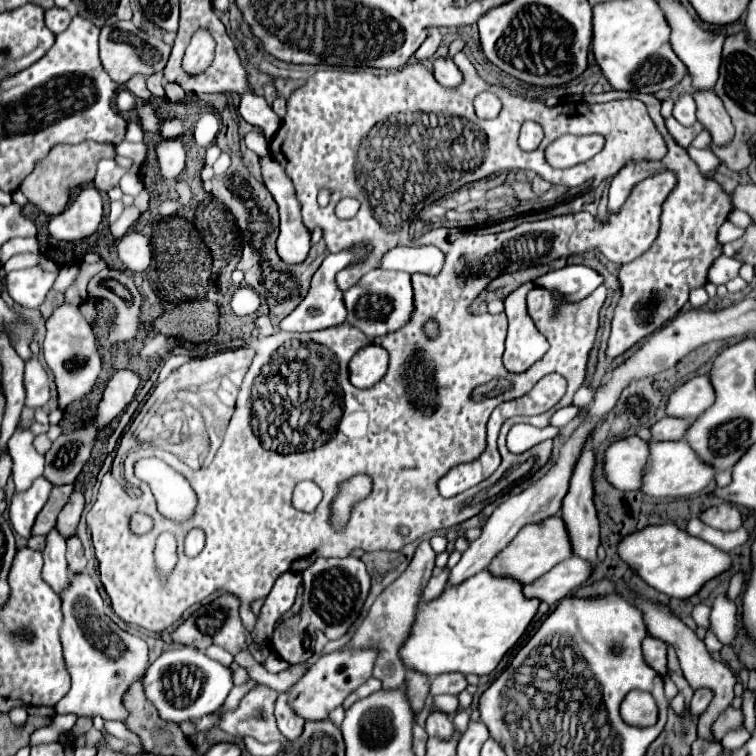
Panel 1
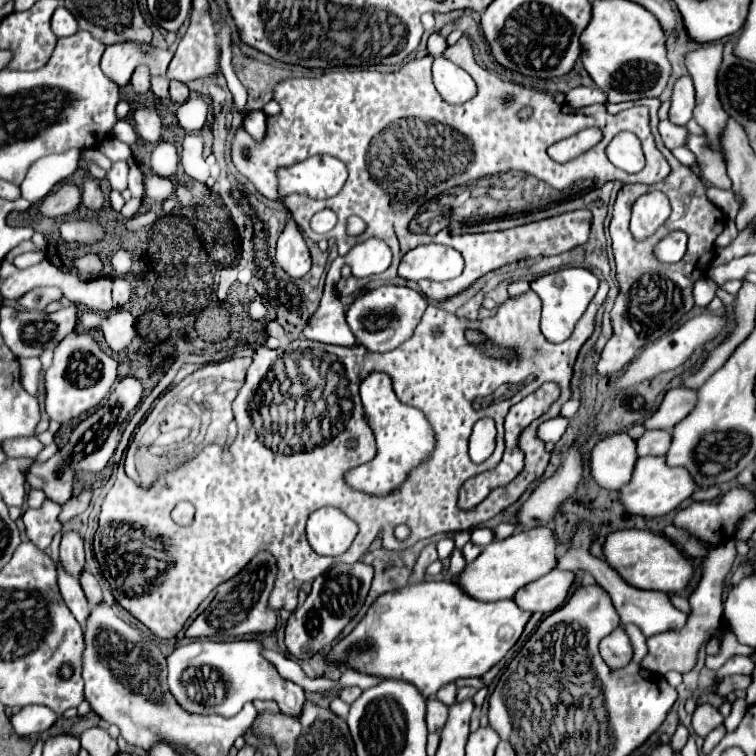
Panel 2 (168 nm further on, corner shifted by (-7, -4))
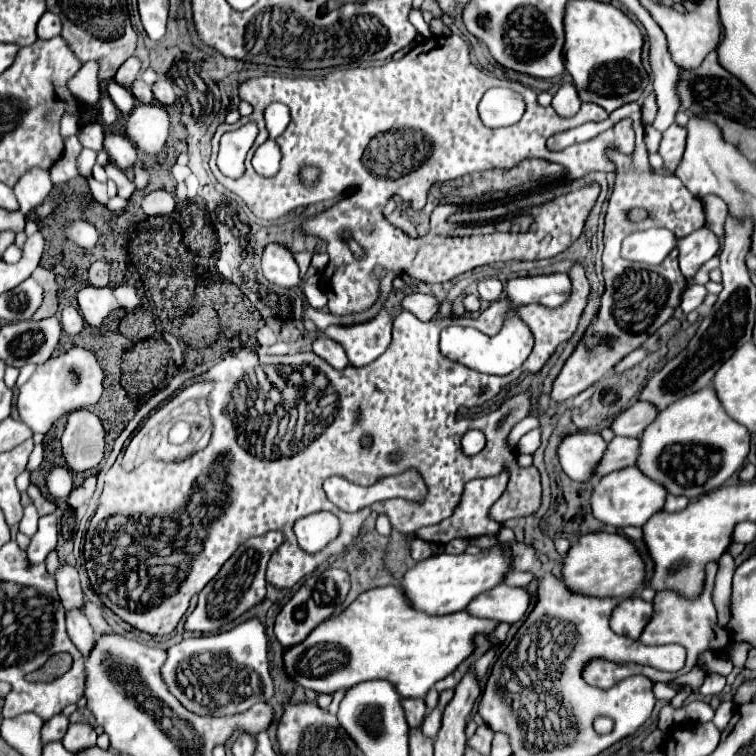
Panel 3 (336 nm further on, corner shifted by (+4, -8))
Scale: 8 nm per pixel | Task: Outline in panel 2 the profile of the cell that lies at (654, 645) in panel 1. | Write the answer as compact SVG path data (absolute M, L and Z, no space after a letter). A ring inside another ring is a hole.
M732 540L708 550L708 554L702 558L700 582L694 588L694 592L688 596L688 604L690 604L688 618L690 620L680 630L668 630L668 632L662 632L662 634L648 638L650 652L640 664L644 670L656 672L656 674L666 674L668 670L676 670L680 674L686 674L696 666L700 646L706 644L712 638L712 634L724 626L724 606L720 600L720 594L724 588L724 578L730 572L734 558L736 558L736 548L734 548Z

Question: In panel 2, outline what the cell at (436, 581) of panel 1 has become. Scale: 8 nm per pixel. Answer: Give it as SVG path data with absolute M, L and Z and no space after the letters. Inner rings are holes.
M454 548L452 554L450 554L450 568L446 572L446 578L448 580L454 580L464 570L464 566L466 566L466 560L462 556L462 550L460 548Z

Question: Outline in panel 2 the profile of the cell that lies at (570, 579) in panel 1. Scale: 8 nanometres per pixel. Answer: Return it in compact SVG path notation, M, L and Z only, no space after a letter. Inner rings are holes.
M554 568L544 578L538 578L532 584L520 588L520 592L516 592L512 600L526 612L550 614L560 608L568 598L572 580L574 572L562 572Z

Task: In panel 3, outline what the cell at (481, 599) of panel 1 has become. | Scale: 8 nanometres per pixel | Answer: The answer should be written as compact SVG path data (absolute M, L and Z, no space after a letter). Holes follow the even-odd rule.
M385 586L385 588L373 588L373 590L367 590L367 592L363 592L347 610L343 610L339 616L335 616L335 618L329 618L329 620L325 620L325 624L321 624L321 628L315 628L315 632L311 632L311 636L309 638L305 638L305 642L301 642L301 644L297 644L297 646L293 646L293 648L289 648L287 652L285 652L285 656L283 656L283 660L285 660L285 668L287 668L287 672L289 672L289 676L291 676L291 670L293 670L293 680L297 682L297 684L301 684L303 688L309 688L309 690L315 690L315 692L325 692L325 694L333 694L335 690L339 690L339 688L343 688L343 690L349 690L351 686L355 686L355 684L359 684L359 682L365 682L365 680L377 680L377 678L381 678L381 680L389 680L391 684L395 684L395 688L397 688L397 692L399 692L399 696L401 698L425 698L425 694L429 692L429 688L435 684L435 682L439 682L439 680L443 680L443 678L447 678L449 674L453 674L455 670L457 670L457 666L461 664L461 662L465 662L471 654L473 654L473 650L475 650L475 644L473 644L473 636L475 634L493 634L495 632L495 628L497 628L497 620L487 620L487 618L477 618L477 616L471 616L469 612L453 612L453 614L445 614L445 616L439 616L439 614L427 614L427 612L423 612L423 610L417 610L409 600L407 600L407 596L405 596L405 592L399 588L399 586Z

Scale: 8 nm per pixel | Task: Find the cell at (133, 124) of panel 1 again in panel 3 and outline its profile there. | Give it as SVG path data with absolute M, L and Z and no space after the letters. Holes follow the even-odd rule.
M95 120L95 122L81 126L79 132L77 132L77 138L83 144L83 148L91 148L91 150L97 150L97 152L103 150L103 142L105 142L103 124L99 120Z

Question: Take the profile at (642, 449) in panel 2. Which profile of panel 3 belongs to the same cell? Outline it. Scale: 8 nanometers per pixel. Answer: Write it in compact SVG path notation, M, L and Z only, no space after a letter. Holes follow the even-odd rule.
M615 436L609 442L609 452L605 454L605 460L599 464L597 476L605 476L613 470L621 470L627 466L635 466L639 458L639 448L641 448L639 438Z

